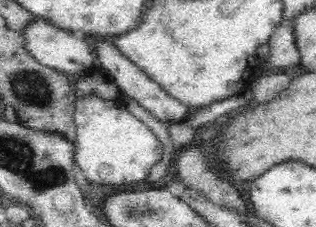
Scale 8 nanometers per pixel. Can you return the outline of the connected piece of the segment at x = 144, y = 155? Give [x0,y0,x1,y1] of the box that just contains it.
[74,96,163,185]

